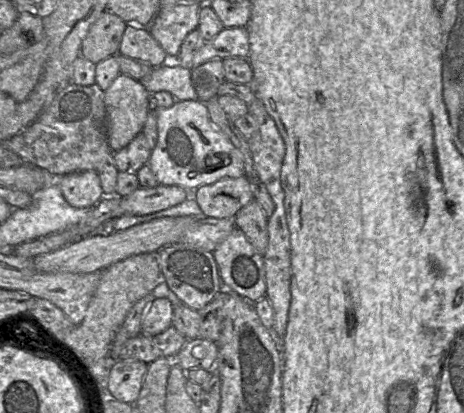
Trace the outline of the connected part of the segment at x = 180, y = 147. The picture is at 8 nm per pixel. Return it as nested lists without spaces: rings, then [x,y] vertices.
[[[199,100],[175,101],[169,108],[155,108],[158,139],[148,166],[160,185],[197,189],[222,178],[244,176],[240,151],[211,121],[205,103]]]

